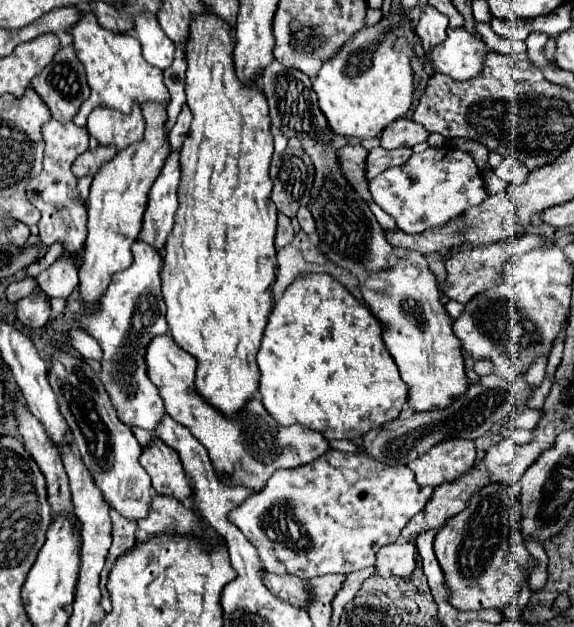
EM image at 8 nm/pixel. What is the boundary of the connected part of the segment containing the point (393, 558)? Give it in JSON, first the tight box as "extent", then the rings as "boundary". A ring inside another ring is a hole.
{"extent":[377,541,415,577],"boundary":[[[397,541],[383,547],[377,553],[377,573],[381,577],[409,577],[415,569],[415,543],[413,541]]]}

